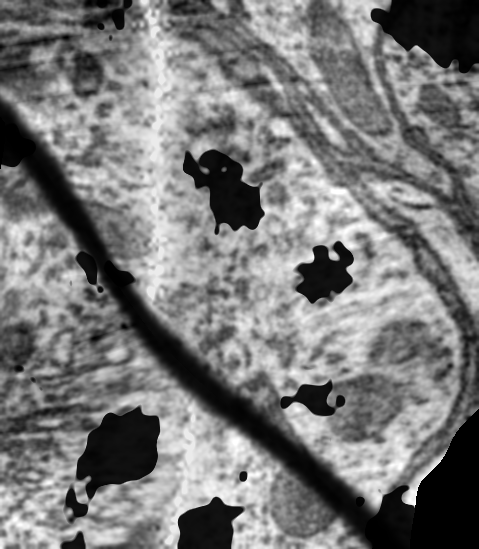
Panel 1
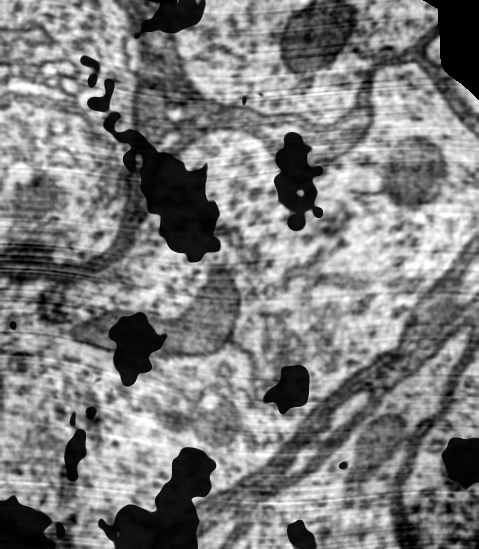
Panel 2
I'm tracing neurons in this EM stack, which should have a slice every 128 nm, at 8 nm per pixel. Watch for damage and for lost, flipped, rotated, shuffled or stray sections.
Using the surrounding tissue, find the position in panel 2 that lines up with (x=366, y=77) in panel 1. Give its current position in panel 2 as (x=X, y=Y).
(x=380, y=485)

